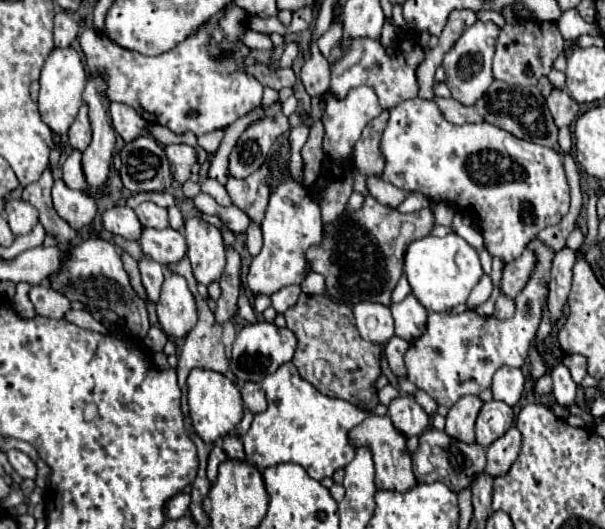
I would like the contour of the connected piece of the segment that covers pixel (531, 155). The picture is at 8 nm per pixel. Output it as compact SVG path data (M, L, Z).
M412 98L402 102L390 112L390 120L380 138L380 152L384 156L384 182L408 192L422 192L428 200L456 204L454 210L468 214L482 232L484 250L492 258L500 258L504 264L514 262L528 242L546 226L558 224L570 206L570 188L564 176L562 156L558 150L520 140L506 130L488 122L480 124L452 124L442 114L436 102Z

